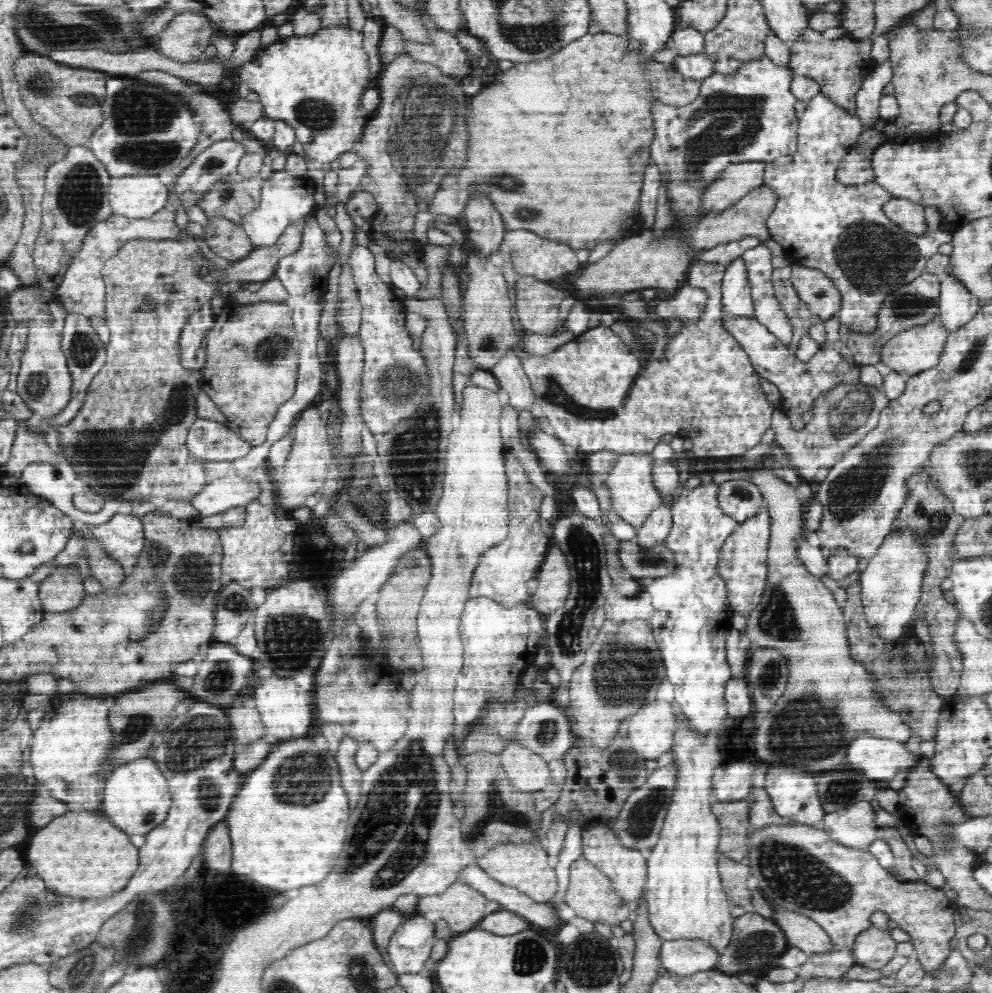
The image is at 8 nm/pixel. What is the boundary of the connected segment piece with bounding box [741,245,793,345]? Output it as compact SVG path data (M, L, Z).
M766 246L748 249L741 256L745 261L751 298L754 302L753 317L777 336L784 344L790 344L793 326L778 303L773 286L771 252Z

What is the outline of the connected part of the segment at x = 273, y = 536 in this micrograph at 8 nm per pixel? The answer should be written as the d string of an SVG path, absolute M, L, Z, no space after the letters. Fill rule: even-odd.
M256 499L250 502L246 507L246 518L238 526L224 526L218 529L219 539L223 548L223 559L221 560L221 583L222 586L228 586L228 582L254 582L254 586L244 586L246 590L250 588L274 588L282 586L282 582L288 582L290 578L290 557L282 553L282 544L286 540L284 533L276 525L276 515L273 514L271 507L262 506Z

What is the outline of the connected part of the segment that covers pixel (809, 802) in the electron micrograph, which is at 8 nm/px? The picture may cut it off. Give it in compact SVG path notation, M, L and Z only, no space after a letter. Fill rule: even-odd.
M770 766L763 788L780 816L813 826L825 815L815 778L804 770Z

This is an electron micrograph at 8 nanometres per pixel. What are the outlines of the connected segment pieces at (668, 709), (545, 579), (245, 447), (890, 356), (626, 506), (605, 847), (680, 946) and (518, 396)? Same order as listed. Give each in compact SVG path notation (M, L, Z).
M650 702L642 706L630 716L630 742L638 754L642 754L646 760L658 759L664 752L670 751L674 744L674 730L676 730L677 712L672 712L672 704L668 702Z
M550 548L537 574L539 585L532 596L533 608L544 616L562 608L569 593L571 574L566 557L558 548Z
M198 417L187 436L190 454L202 461L236 460L246 456L252 447L230 427L206 418Z
M937 313L932 322L912 326L890 338L882 347L880 361L891 371L909 376L935 368L948 335Z
M621 454L615 467L606 474L606 488L610 491L610 504L613 512L623 521L638 530L653 511L662 504L663 497L652 481L652 468L655 460L646 454Z
M609 826L587 828L582 833L581 841L583 858L602 870L612 881L616 894L630 903L632 911L636 910L639 898L644 895L647 880L647 854L622 845L618 835Z
M680 938L663 941L659 966L674 974L690 976L702 970L714 969L720 953L705 939Z
M510 346L508 352L500 359L500 363L491 371L498 384L506 390L509 396L509 405L518 412L532 410L535 396L527 375L515 355L514 347Z

